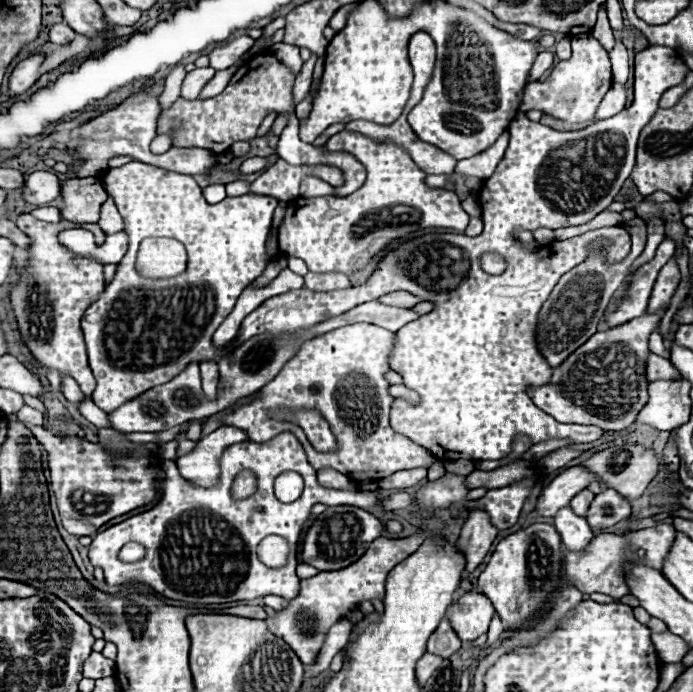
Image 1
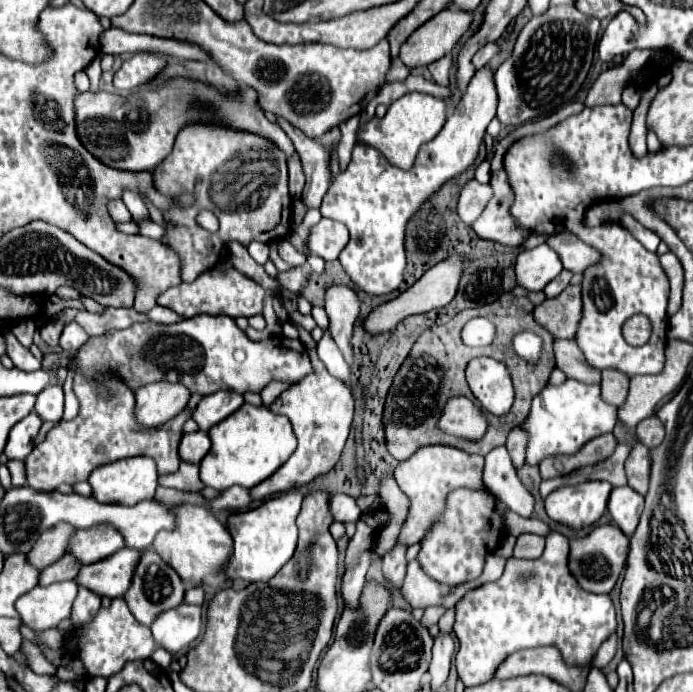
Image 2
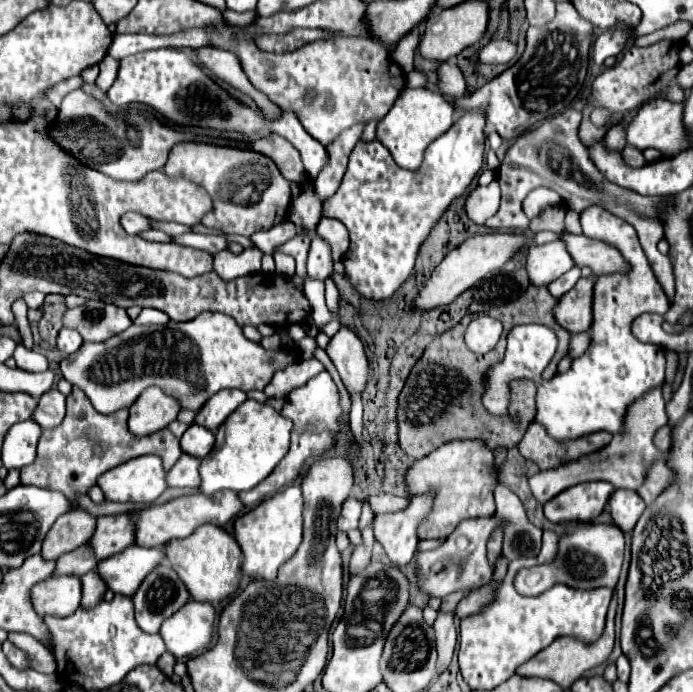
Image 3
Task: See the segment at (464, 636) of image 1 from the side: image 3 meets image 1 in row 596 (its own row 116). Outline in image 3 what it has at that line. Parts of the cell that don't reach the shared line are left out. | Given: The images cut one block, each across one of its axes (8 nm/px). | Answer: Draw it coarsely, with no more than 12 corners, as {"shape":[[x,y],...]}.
{"shape":[[466,110],[400,168],[352,148],[322,214],[350,232],[360,296],[410,276],[440,214],[482,168],[486,110]]}

